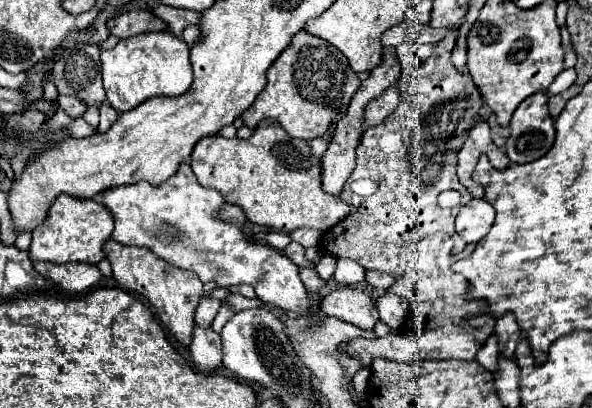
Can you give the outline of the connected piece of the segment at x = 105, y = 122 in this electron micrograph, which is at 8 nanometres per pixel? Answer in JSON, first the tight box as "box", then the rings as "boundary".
{"box":[99,102,117,132],"boundary":[[[105,102],[101,108],[99,108],[99,112],[101,112],[101,124],[99,124],[99,132],[107,132],[111,126],[113,126],[113,122],[117,120],[117,112]]]}

